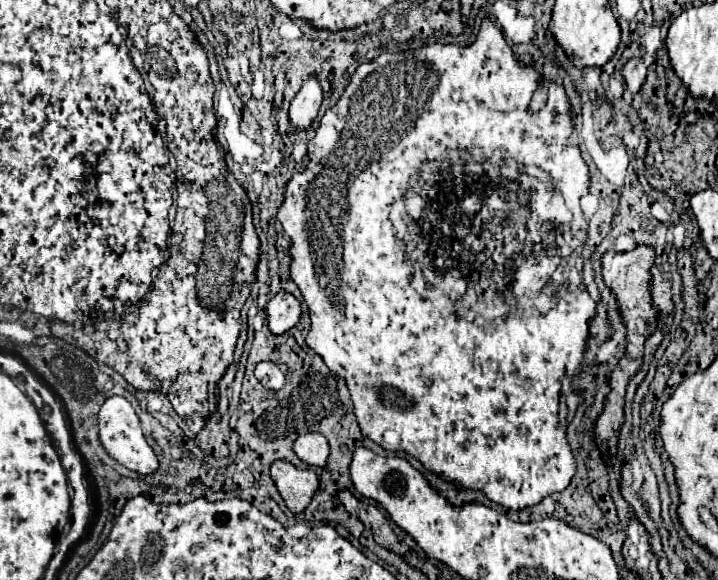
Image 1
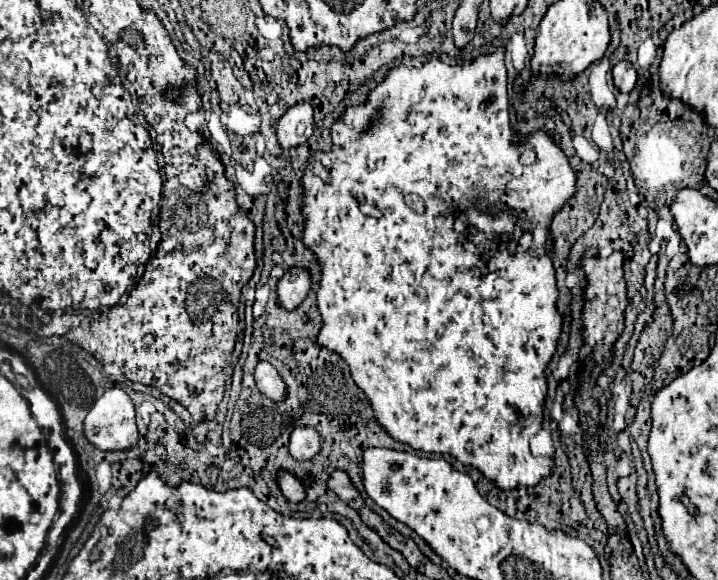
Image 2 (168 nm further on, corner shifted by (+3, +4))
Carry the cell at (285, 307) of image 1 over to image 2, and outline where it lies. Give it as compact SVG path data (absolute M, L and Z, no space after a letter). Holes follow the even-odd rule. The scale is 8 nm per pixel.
M289 268L277 286L279 304L287 310L297 308L307 298L309 288L311 288L309 270L307 268Z

